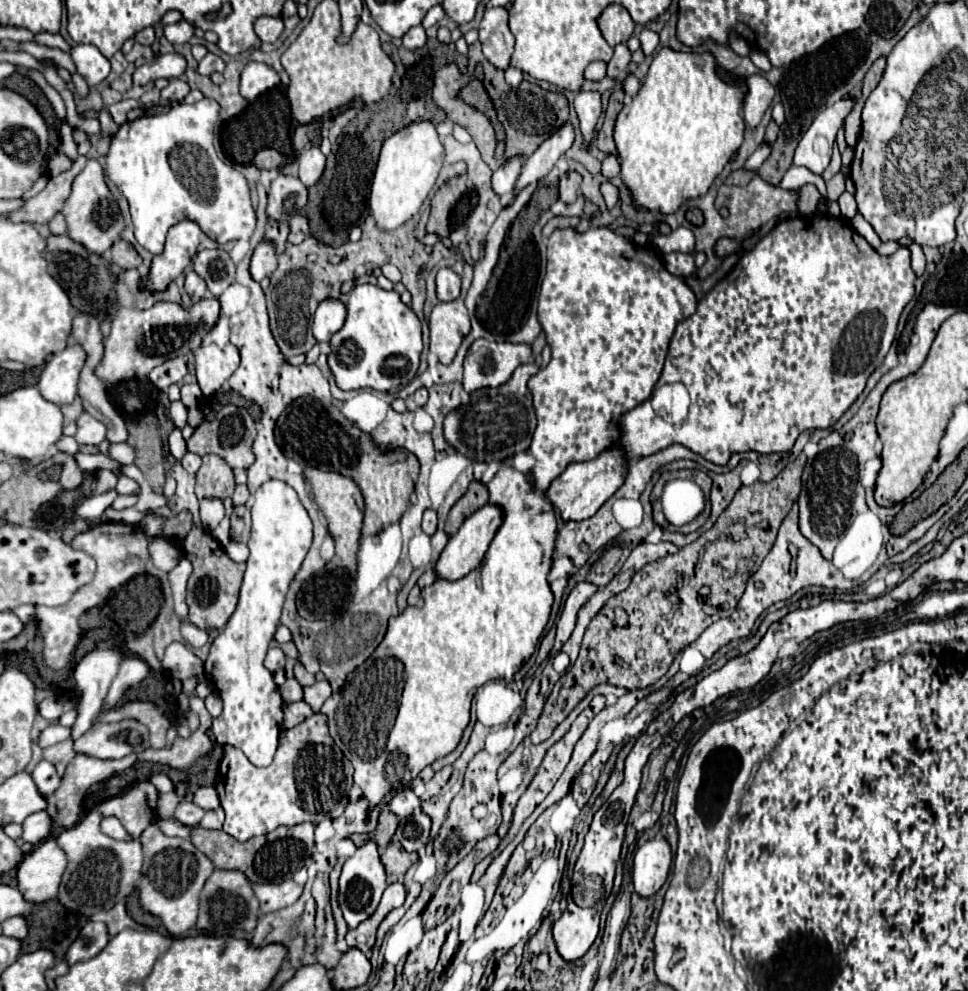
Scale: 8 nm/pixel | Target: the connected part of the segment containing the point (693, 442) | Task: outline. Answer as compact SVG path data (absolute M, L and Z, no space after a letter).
M812 214L812 216L794 216L788 220L778 222L756 246L754 250L746 252L740 262L736 264L736 268L726 274L700 302L696 312L688 318L682 320L676 326L676 332L670 340L670 350L666 356L666 364L660 376L658 386L662 384L672 384L672 382L682 382L692 398L688 416L680 422L680 424L670 424L666 420L662 420L652 406L636 406L634 410L626 412L624 416L620 416L620 420L616 420L616 426L620 428L620 436L616 438L616 444L610 444L610 448L624 448L624 452L628 452L628 462L634 458L644 458L644 456L652 456L664 448L668 448L670 444L682 444L686 448L690 448L692 452L700 454L702 458L706 458L712 464L724 466L732 454L736 452L746 452L746 450L754 450L760 454L768 454L768 452L790 452L796 438L804 432L804 430L814 430L814 428L830 428L832 424L836 424L836 420L852 406L852 402L864 392L866 380L868 376L876 370L876 366L882 364L886 352L890 350L890 344L896 336L896 326L898 326L898 318L904 310L904 306L912 300L914 296L914 280L916 274L910 268L910 252L908 248L900 248L898 252L894 252L892 256L878 256L876 250L860 236L852 230L850 222L844 218L844 222L840 218L830 218L830 216L820 216L820 214Z

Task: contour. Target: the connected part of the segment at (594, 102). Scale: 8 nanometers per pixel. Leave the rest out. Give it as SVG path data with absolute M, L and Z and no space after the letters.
M580 92L574 100L574 106L576 106L578 118L580 118L580 130L584 134L584 142L586 142L586 148L588 148L594 124L598 122L598 116L602 112L600 94L598 92Z

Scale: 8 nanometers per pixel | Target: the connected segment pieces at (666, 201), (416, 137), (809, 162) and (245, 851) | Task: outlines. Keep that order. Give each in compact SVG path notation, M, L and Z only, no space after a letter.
M662 48L656 58L650 64L650 70L646 74L646 80L640 88L640 92L620 110L618 118L616 118L616 126L614 126L614 142L616 142L616 150L618 150L618 162L620 162L620 178L624 182L624 186L630 190L632 196L632 204L640 210L650 210L650 212L660 212L660 214L674 214L686 200L694 200L700 198L708 192L708 188L712 186L712 182L716 180L716 176L724 170L724 166L730 160L730 154L734 150L740 148L742 140L744 140L744 120L742 120L742 98L744 98L746 88L744 86L730 86L724 80L720 80L716 76L716 62L710 54L696 54L696 52L674 52L670 48Z
M432 122L410 124L384 140L370 190L370 214L380 230L394 230L410 220L432 190L442 168L444 148Z
M846 96L834 102L832 106L824 108L822 112L818 112L812 126L806 130L796 148L793 163L805 166L814 174L822 174L824 168L830 164L836 134L842 128L846 116L852 112L854 104L856 98Z
M302 822L290 828L276 828L270 834L250 838L248 842L238 842L222 830L206 830L206 828L192 828L190 842L204 852L216 868L222 870L242 870L250 882L282 882L290 878L296 870L304 866L312 852L312 836L314 826L310 822Z

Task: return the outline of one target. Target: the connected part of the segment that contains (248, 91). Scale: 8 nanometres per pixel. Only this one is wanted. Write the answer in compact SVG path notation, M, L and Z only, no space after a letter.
M248 62L242 70L240 94L246 100L254 100L258 94L262 94L278 84L280 84L280 76L272 66L260 64L260 62Z

